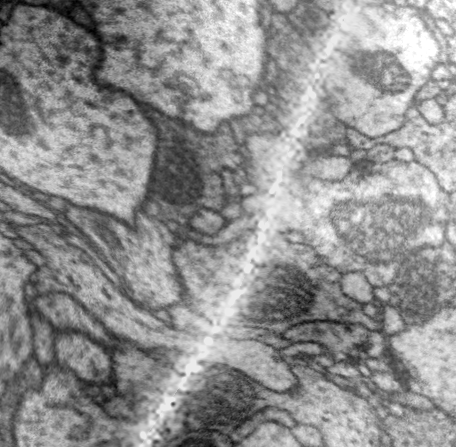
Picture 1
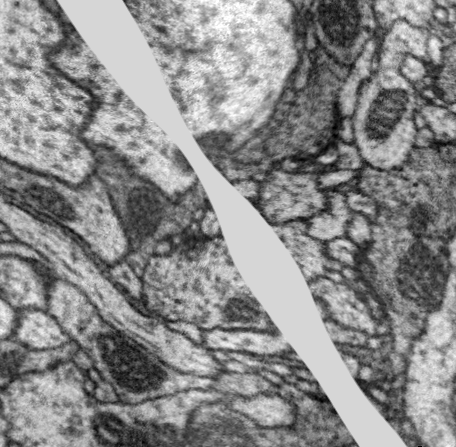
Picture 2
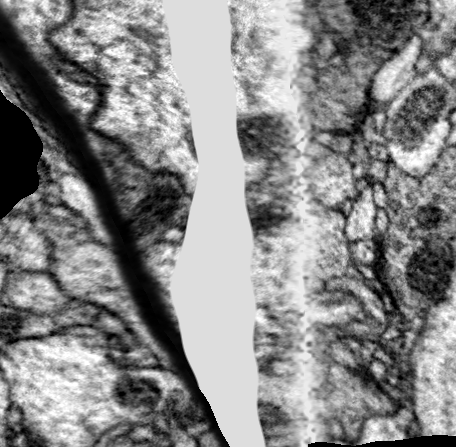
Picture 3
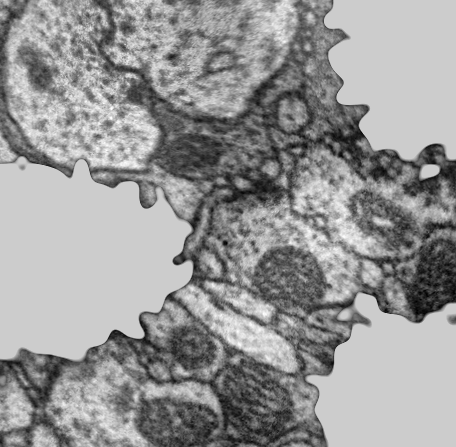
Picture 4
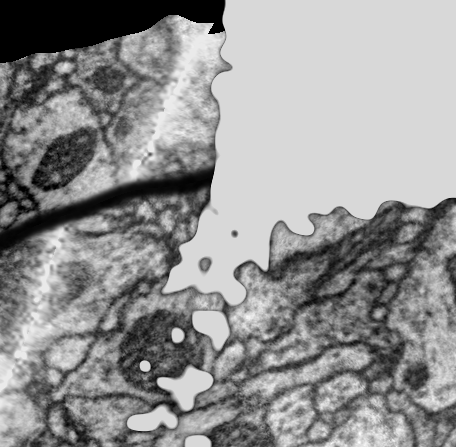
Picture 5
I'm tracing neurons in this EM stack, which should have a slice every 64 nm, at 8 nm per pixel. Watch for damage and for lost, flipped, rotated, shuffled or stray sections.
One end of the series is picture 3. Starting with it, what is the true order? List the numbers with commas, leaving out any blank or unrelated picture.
3, 2, 4, 1, 5

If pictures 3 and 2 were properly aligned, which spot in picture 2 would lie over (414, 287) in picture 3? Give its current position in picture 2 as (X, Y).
(405, 293)

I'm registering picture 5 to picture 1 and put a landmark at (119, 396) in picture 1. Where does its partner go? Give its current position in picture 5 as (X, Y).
(319, 420)

